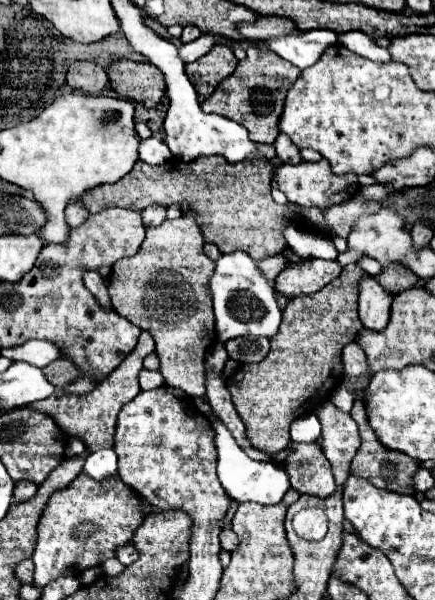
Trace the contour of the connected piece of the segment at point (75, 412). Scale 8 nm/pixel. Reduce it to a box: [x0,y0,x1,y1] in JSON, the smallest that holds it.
[29,331,155,450]

